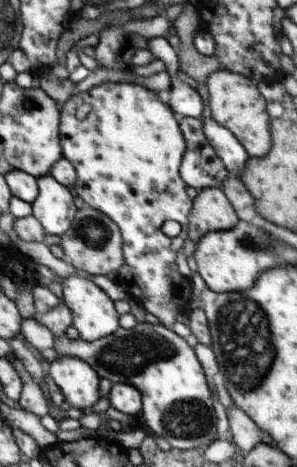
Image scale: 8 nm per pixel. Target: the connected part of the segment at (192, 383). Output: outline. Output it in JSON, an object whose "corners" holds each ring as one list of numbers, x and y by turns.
{"corners":[[141,322,133,329,117,329,117,332,97,341,70,339,63,333,55,337,55,347,42,352,46,362,50,363,57,357,79,357,101,378,114,384,136,386,144,394,143,426,150,434,164,437,172,448,207,447,218,437,211,392,208,392,205,371,194,348,187,344,185,337,175,335,163,324]]}

